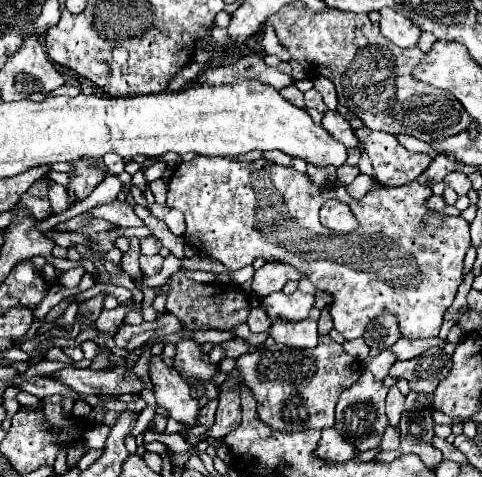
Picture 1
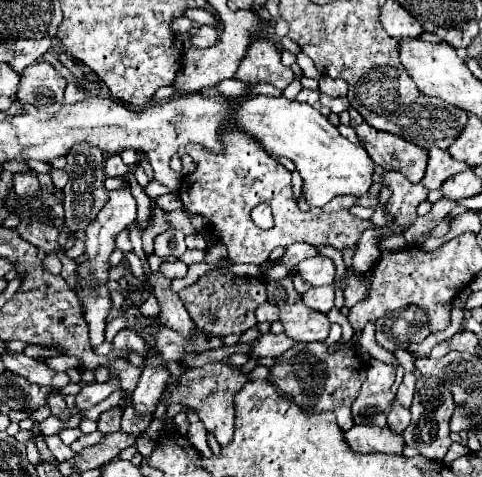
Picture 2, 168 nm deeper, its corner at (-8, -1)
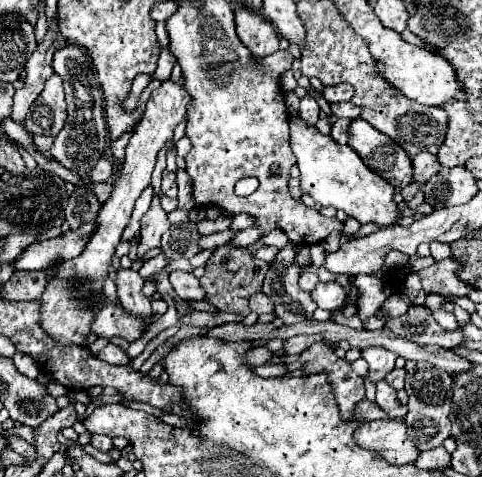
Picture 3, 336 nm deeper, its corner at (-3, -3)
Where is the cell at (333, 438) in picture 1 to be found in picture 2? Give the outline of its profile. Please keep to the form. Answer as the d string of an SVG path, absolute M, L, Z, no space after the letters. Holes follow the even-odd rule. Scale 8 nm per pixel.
M354 425L352 429L344 431L344 439L354 453L394 453L400 455L404 447L402 435L392 433L388 427L368 427L368 425Z

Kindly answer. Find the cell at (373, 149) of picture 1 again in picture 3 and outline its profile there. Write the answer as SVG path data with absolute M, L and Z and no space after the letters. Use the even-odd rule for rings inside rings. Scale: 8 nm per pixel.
M355 119L349 125L349 147L363 159L363 163L389 181L393 187L403 189L413 181L413 167L409 155L391 141L387 135L371 127L363 119Z

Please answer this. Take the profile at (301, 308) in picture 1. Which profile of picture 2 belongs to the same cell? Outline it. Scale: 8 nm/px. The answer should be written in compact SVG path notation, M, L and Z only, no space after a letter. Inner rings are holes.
M312 287L302 295L304 305L320 313L328 313L334 307L334 289L332 287Z

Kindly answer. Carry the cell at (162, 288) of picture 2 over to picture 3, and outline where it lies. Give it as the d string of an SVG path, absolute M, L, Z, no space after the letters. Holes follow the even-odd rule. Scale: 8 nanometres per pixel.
M153 195L153 201L151 201L151 207L149 211L143 215L141 219L141 231L139 231L139 237L141 237L141 245L137 247L137 257L141 263L145 263L141 257L147 253L147 249L153 249L153 247L159 247L161 243L161 235L171 227L169 219L167 219L167 213L163 211L161 207L161 199L159 195Z

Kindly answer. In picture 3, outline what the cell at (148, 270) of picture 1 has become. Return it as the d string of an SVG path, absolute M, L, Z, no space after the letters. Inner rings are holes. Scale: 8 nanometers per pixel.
M171 271L169 273L169 281L175 289L175 293L181 299L191 299L191 301L203 301L203 287L199 285L199 279L193 273L185 273L185 271Z

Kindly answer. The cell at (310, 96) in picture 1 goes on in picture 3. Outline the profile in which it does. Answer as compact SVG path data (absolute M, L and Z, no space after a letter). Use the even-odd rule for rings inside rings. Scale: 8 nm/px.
M333 103L331 113L337 117L347 117L347 119L357 119L361 115L359 107L355 107L353 103Z

